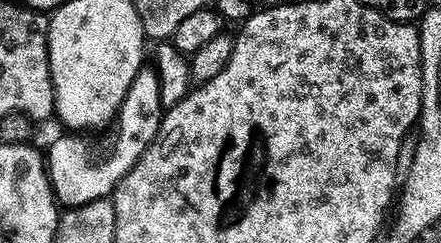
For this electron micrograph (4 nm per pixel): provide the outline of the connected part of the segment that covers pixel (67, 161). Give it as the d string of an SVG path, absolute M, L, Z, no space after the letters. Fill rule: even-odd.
M143 65L131 81L131 89L127 89L127 97L123 97L121 108L117 110L117 118L112 124L113 136L100 155L91 144L77 133L61 135L47 151L47 170L53 182L53 193L57 196L62 208L87 205L96 199L112 196L113 191L123 181L125 174L143 157L143 153L155 141L161 128L161 90L156 66Z

